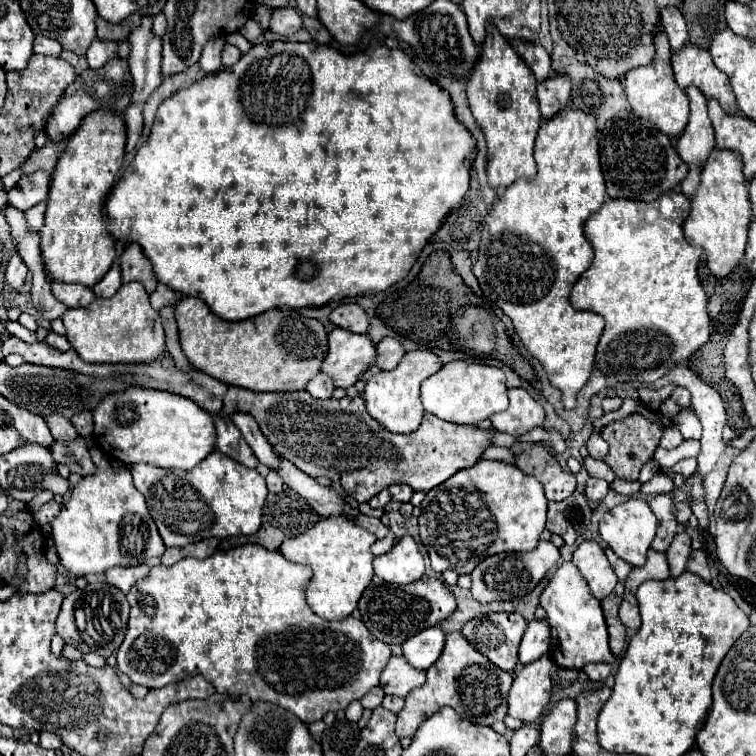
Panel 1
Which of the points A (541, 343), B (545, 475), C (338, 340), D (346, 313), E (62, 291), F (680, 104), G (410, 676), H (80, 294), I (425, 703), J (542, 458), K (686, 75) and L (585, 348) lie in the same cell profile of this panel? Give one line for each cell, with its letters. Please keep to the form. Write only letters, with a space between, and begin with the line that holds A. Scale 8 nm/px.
A L
B J
C
D
E H
F
G
I
K

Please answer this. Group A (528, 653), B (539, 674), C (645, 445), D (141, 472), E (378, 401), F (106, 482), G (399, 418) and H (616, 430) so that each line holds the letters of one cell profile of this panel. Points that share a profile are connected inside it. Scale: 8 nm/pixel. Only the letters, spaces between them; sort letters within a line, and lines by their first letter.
A
B
C H
D
E G
F

